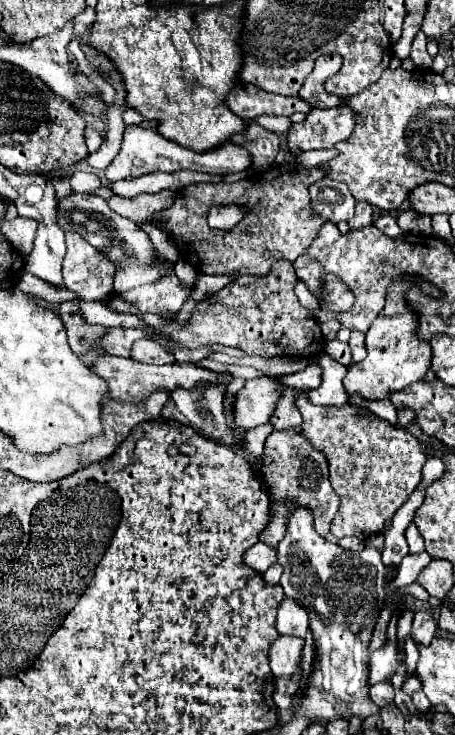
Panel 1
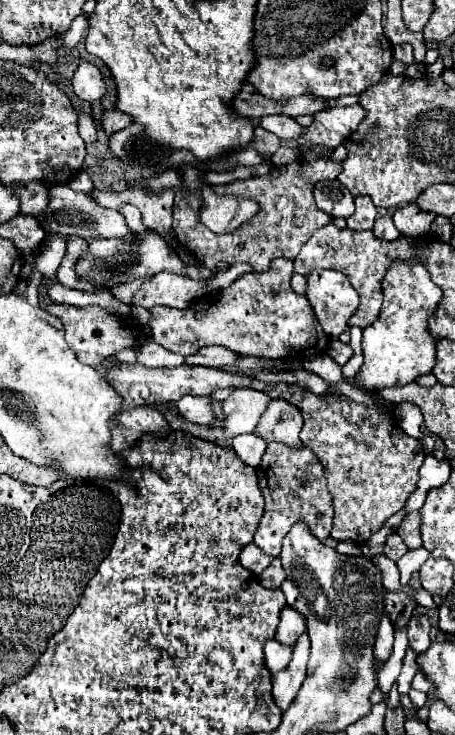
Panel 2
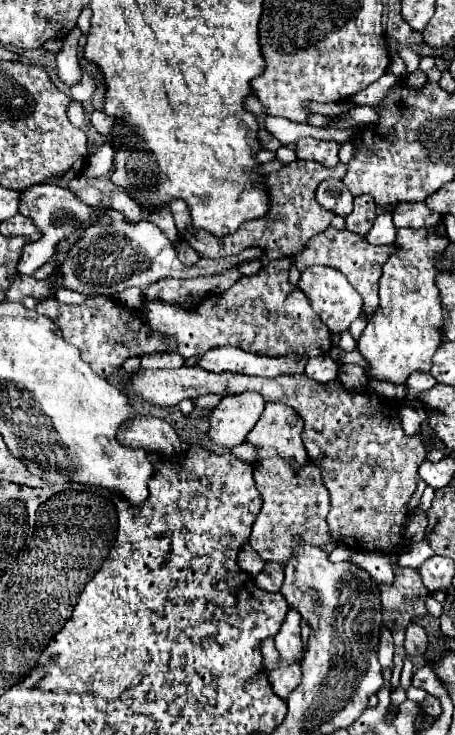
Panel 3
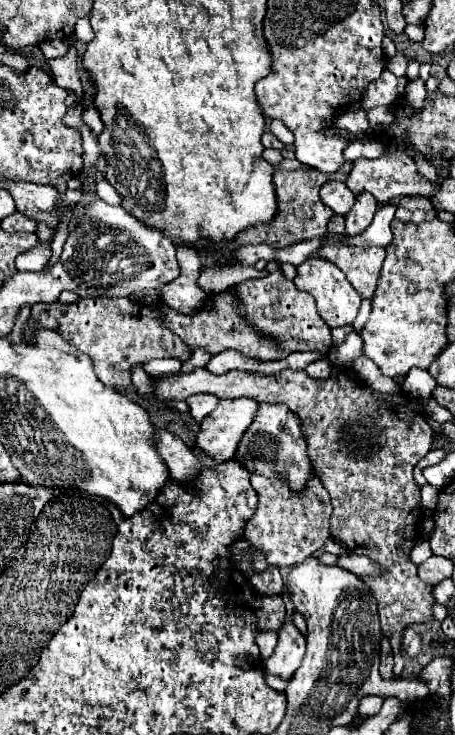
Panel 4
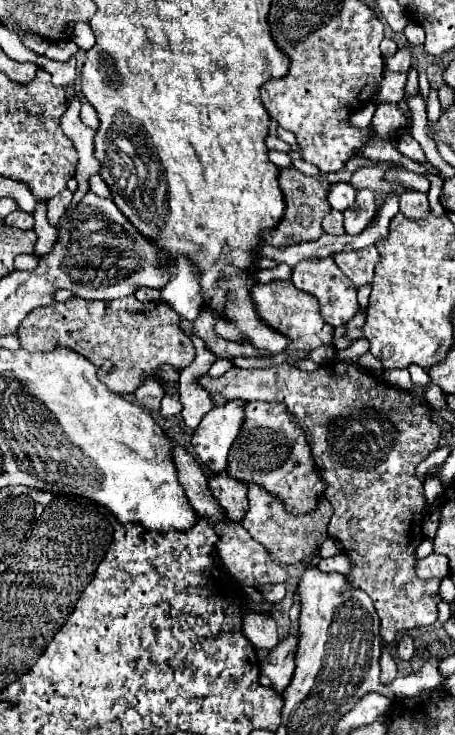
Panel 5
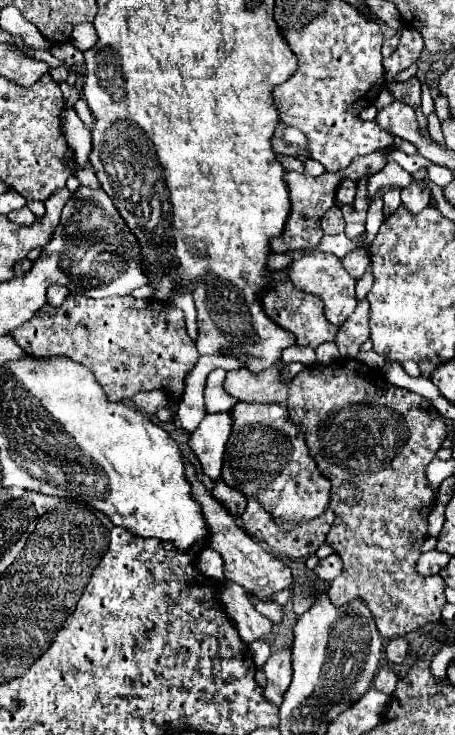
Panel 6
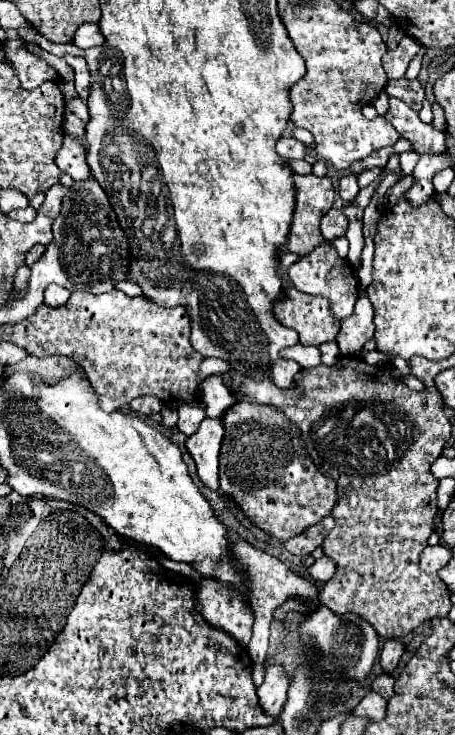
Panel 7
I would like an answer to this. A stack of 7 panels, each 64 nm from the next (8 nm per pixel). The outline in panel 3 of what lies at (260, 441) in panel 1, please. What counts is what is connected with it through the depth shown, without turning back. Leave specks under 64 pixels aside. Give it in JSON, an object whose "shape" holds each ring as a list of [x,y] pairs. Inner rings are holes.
{"shape":[[[240,442],[238,446],[232,448],[232,454],[236,454],[240,460],[244,460],[246,464],[254,464],[258,458],[258,446],[252,442]]]}

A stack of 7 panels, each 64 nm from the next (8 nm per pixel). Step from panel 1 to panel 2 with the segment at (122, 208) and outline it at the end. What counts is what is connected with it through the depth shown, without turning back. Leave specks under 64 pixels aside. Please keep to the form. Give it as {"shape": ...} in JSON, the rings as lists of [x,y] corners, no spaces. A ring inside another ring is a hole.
{"shape":[[[142,188],[138,190],[126,190],[126,192],[102,192],[94,190],[92,196],[100,200],[106,208],[118,210],[124,204],[132,204],[142,212],[142,222],[150,228],[154,228],[160,236],[166,240],[174,238],[172,232],[172,204],[174,204],[174,190],[162,190],[162,192],[146,192]]]}

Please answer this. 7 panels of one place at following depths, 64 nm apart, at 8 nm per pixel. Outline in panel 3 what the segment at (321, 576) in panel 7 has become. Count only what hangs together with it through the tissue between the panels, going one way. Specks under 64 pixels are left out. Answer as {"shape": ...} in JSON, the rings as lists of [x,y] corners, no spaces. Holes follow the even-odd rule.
{"shape":[[[358,552],[356,556],[350,558],[350,562],[358,564],[366,572],[370,572],[370,576],[380,584],[392,584],[392,580],[394,580],[392,560],[386,554],[382,556],[376,552]]]}

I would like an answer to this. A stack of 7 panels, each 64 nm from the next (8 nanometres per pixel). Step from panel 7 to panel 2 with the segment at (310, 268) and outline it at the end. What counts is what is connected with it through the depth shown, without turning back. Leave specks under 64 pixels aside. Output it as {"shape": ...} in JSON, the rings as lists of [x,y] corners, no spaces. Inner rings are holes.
{"shape":[[[318,270],[308,278],[306,296],[322,330],[330,338],[338,338],[348,330],[348,318],[358,308],[358,294],[352,284],[336,270]]]}

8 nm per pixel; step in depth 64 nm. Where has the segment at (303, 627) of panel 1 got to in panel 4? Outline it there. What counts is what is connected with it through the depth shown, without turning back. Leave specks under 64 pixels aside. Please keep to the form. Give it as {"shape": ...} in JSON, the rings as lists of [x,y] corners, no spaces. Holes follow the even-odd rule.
{"shape":[[[292,618],[286,620],[284,628],[278,632],[278,644],[272,658],[264,660],[264,672],[276,674],[282,678],[290,678],[300,666],[306,650],[306,638],[292,624]]]}

